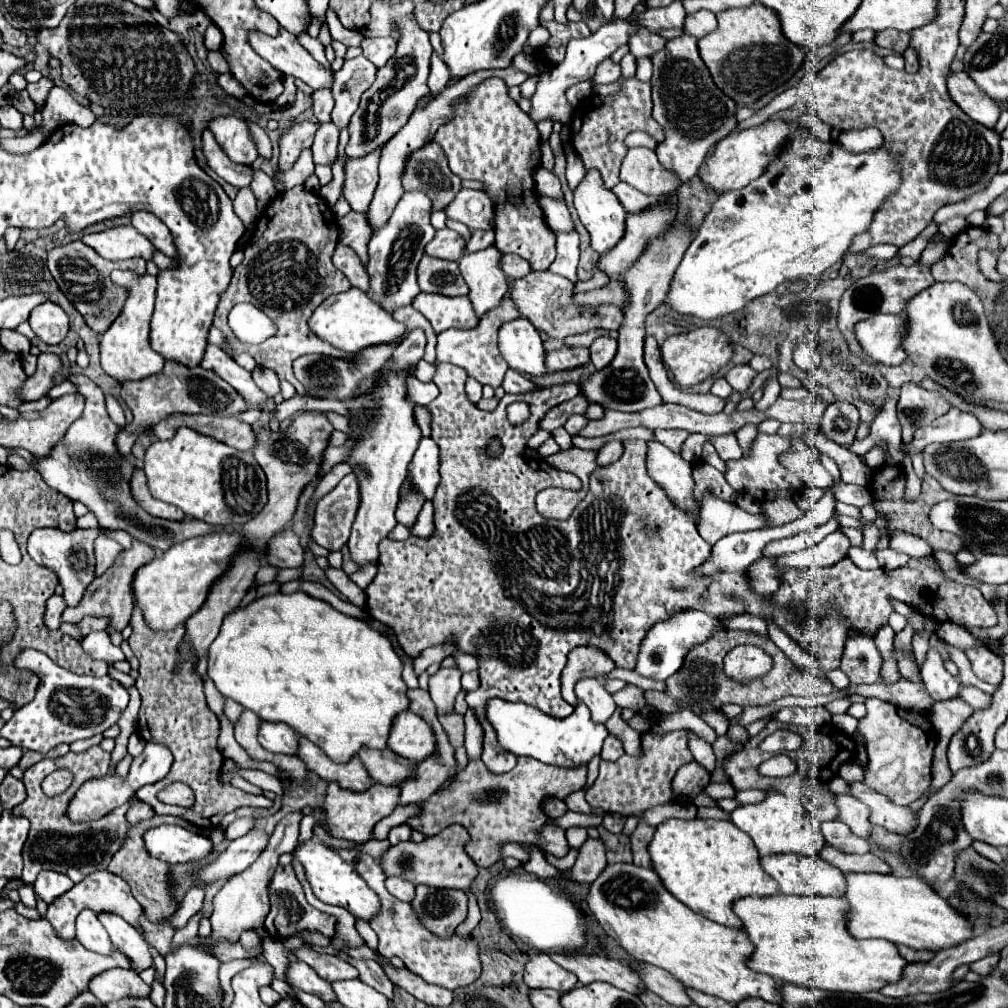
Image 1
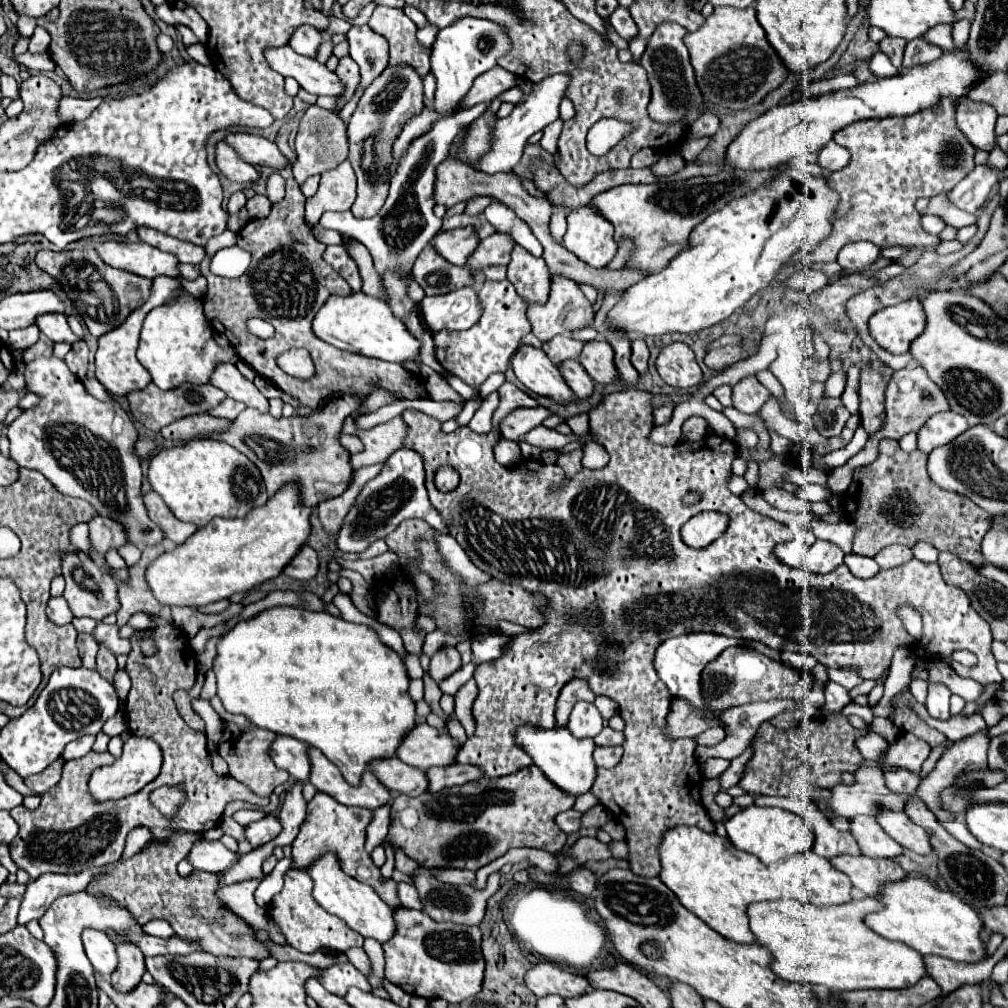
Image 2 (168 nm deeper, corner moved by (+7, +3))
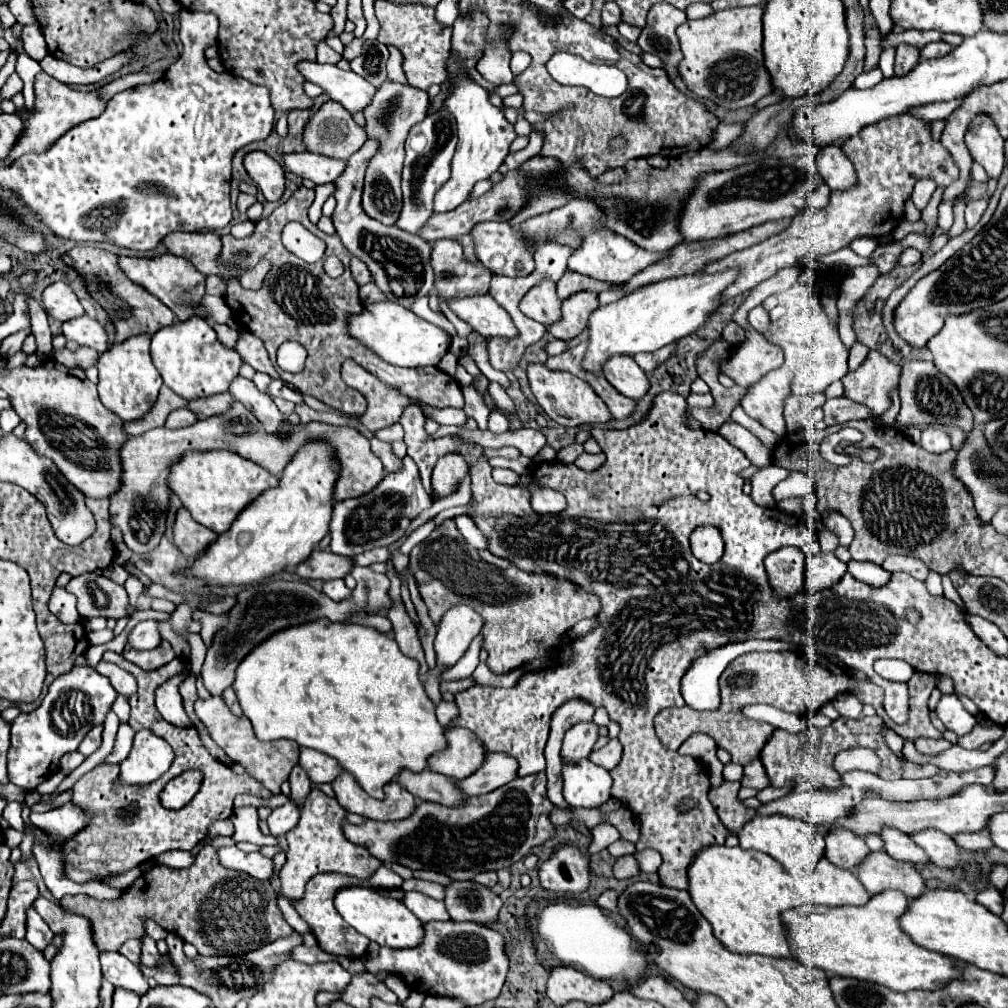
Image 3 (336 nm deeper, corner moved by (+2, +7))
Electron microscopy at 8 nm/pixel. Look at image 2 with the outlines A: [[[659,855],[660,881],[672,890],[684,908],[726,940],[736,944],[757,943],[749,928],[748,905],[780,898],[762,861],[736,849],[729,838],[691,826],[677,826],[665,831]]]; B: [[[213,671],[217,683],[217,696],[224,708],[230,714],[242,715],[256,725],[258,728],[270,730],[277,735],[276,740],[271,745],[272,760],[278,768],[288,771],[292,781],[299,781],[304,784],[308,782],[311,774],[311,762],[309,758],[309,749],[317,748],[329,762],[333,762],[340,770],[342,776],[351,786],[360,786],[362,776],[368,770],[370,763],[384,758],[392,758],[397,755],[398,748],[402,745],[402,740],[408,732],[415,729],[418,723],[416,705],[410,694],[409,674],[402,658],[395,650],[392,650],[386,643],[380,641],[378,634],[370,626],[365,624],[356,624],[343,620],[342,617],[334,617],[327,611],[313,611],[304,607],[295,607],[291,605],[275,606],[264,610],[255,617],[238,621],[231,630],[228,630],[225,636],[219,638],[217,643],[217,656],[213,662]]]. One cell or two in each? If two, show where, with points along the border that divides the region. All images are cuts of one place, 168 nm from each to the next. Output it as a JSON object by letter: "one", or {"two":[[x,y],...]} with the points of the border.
{"A":"one","B":{"two":[[277,735],[295,737],[303,741],[309,748]]}}

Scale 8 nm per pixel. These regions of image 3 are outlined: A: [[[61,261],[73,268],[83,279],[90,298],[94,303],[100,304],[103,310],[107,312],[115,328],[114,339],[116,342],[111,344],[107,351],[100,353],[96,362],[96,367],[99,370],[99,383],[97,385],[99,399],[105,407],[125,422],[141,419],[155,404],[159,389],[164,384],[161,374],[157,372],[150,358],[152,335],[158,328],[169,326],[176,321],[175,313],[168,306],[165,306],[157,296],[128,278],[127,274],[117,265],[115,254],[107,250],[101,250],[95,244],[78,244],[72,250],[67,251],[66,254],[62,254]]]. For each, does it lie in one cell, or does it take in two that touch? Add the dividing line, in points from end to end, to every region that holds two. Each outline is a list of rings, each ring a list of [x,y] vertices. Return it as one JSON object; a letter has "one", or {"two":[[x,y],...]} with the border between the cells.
{"A":{"two":[[151,335],[148,332],[141,332],[116,342]]}}

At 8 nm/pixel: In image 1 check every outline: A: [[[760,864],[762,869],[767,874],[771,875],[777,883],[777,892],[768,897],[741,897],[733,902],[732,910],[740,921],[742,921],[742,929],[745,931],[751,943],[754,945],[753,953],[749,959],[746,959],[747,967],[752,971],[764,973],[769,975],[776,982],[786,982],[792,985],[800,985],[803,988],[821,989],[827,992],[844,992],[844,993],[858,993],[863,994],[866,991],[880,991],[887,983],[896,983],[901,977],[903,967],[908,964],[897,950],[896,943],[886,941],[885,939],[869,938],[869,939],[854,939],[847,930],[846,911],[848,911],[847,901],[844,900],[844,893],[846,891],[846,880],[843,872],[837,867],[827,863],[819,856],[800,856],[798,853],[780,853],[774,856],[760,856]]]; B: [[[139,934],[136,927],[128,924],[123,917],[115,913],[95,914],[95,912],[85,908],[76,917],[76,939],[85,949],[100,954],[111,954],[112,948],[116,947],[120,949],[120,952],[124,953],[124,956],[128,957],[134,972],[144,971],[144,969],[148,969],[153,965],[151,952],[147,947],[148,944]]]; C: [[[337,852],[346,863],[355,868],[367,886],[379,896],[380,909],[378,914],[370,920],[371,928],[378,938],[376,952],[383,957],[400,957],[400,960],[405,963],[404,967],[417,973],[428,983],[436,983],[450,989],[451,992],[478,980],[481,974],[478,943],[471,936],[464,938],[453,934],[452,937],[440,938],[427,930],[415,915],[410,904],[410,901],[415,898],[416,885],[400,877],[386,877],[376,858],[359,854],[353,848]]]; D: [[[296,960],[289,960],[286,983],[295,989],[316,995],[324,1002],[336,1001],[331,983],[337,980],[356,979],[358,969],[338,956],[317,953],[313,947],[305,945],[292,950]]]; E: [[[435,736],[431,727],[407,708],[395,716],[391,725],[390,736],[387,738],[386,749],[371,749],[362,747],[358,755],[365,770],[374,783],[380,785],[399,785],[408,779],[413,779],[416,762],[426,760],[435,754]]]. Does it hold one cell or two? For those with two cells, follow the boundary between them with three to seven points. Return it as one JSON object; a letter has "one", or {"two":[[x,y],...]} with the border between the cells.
{"A":{"two":[[779,893],[829,895],[843,898]]},"B":{"two":[[97,914],[96,917],[114,946]]},"C":{"two":[[386,877],[385,887],[390,894],[398,900],[409,903]]},"D":{"two":[[296,960],[306,962],[324,980],[330,983]]},"E":{"two":[[386,748],[390,748],[399,755],[415,762]]}}

